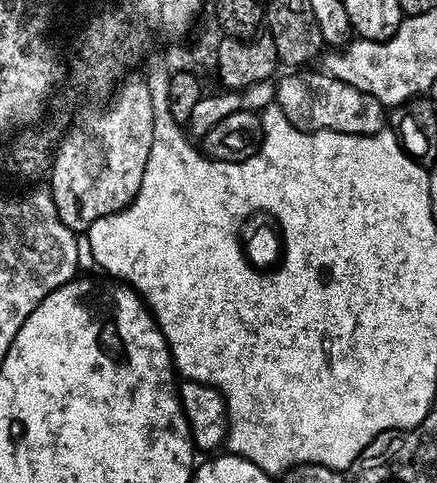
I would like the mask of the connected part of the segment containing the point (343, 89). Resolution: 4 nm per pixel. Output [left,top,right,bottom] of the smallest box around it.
[275,70,386,136]

